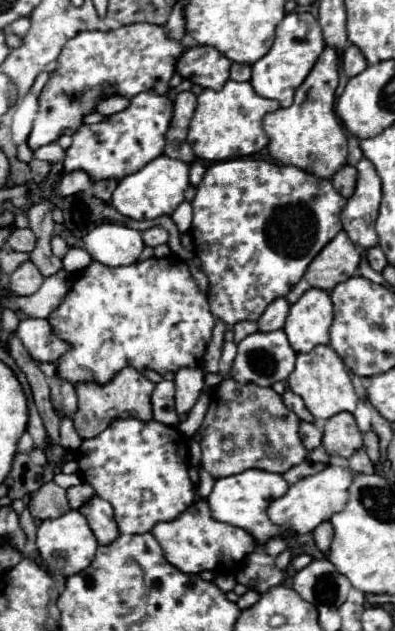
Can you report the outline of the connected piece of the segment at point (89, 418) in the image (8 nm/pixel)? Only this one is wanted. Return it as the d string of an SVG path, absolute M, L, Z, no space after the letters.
M124 367L108 385L96 385L96 383L78 383L78 411L74 413L72 421L82 439L96 437L102 433L112 421L116 419L140 419L140 421L152 421L152 405L150 397L154 391L154 383L146 379L142 373L138 373L134 367Z

